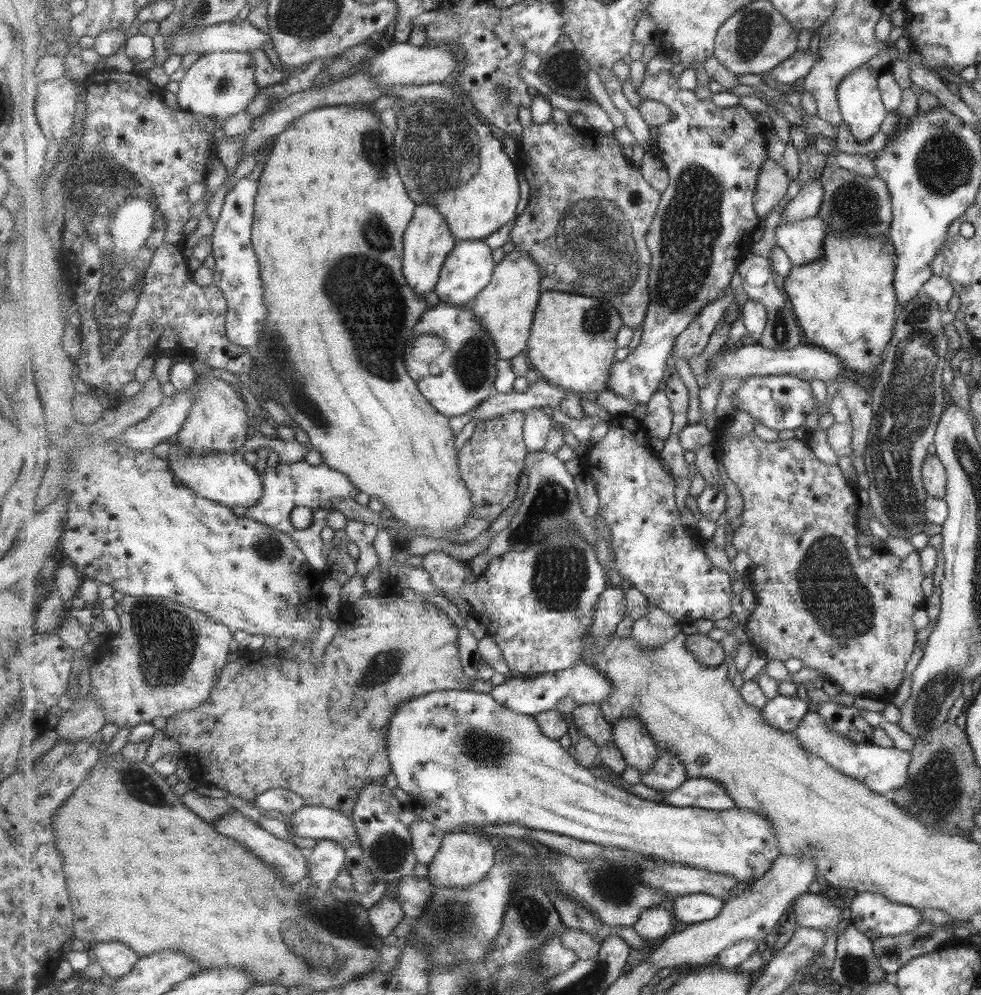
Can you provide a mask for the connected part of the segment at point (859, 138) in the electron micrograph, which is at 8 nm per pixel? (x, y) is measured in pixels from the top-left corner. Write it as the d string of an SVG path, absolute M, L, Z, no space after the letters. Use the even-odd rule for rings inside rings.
M868 65L859 66L851 73L843 76L836 88L836 101L842 122L850 130L851 136L857 143L863 145L880 128L881 120L885 120L885 109L878 89L878 75Z

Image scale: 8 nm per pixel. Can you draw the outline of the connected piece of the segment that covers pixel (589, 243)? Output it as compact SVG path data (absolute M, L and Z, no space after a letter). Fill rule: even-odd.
M553 120L545 122L545 124L532 123L525 128L524 137L517 146L517 156L520 165L529 184L530 200L528 205L516 220L515 228L511 233L511 242L515 244L515 251L527 251L534 258L534 261L540 266L543 272L542 290L563 291L569 294L587 295L601 300L607 299L611 301L617 310L622 314L626 326L632 330L639 328L644 323L651 304L650 280L652 252L647 242L647 233L657 209L661 204L663 193L655 190L640 171L639 167L635 167L629 159L629 153L615 137L606 137L597 133L594 129L581 129L569 122L567 124L555 123Z

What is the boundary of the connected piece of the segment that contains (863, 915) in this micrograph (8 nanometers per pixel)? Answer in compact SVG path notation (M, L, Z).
M859 892L849 902L849 924L870 939L899 936L912 931L923 920L919 910L891 900L881 894Z

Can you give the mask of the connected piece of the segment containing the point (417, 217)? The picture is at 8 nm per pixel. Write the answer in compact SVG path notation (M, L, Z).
M431 204L416 206L416 211L404 236L404 273L408 283L420 294L435 291L446 258L457 244L447 217Z

